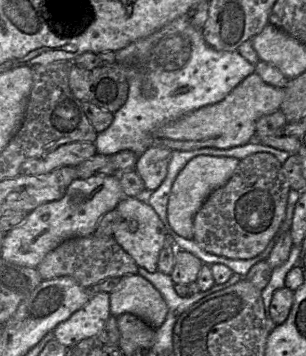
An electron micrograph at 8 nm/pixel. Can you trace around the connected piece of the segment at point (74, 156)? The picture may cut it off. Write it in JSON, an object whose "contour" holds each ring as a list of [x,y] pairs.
{"contour":[[[73,142],[62,145],[43,157],[21,164],[18,175],[39,176],[61,167],[76,167],[96,154],[94,143]]]}

